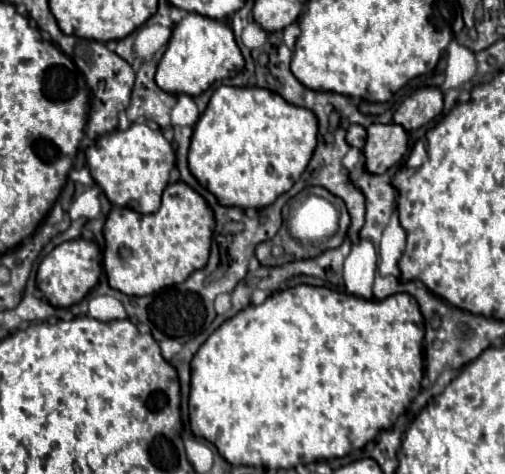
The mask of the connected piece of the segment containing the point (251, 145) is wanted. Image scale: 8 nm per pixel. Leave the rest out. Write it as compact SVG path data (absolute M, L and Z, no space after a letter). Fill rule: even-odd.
M220 85L206 111L194 125L192 145L188 153L188 165L192 175L202 187L212 191L222 205L236 205L242 209L256 207L262 209L276 201L294 185L294 177L300 179L302 171L308 167L312 153L316 149L318 121L310 109L292 105L284 101L278 93L260 87L232 87Z

